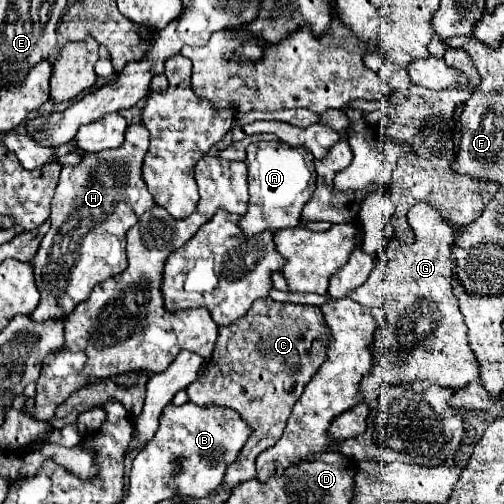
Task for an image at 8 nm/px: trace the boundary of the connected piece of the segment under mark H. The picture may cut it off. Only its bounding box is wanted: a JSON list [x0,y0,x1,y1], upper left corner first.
[31,124,157,324]

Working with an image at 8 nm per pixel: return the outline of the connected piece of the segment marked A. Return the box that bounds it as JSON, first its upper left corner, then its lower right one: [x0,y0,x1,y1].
[239,142,315,236]

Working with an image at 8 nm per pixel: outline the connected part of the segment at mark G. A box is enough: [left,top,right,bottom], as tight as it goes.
[347,204,479,406]

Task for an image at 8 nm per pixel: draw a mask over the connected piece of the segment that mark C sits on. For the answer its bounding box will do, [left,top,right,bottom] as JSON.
[187,298,331,490]

